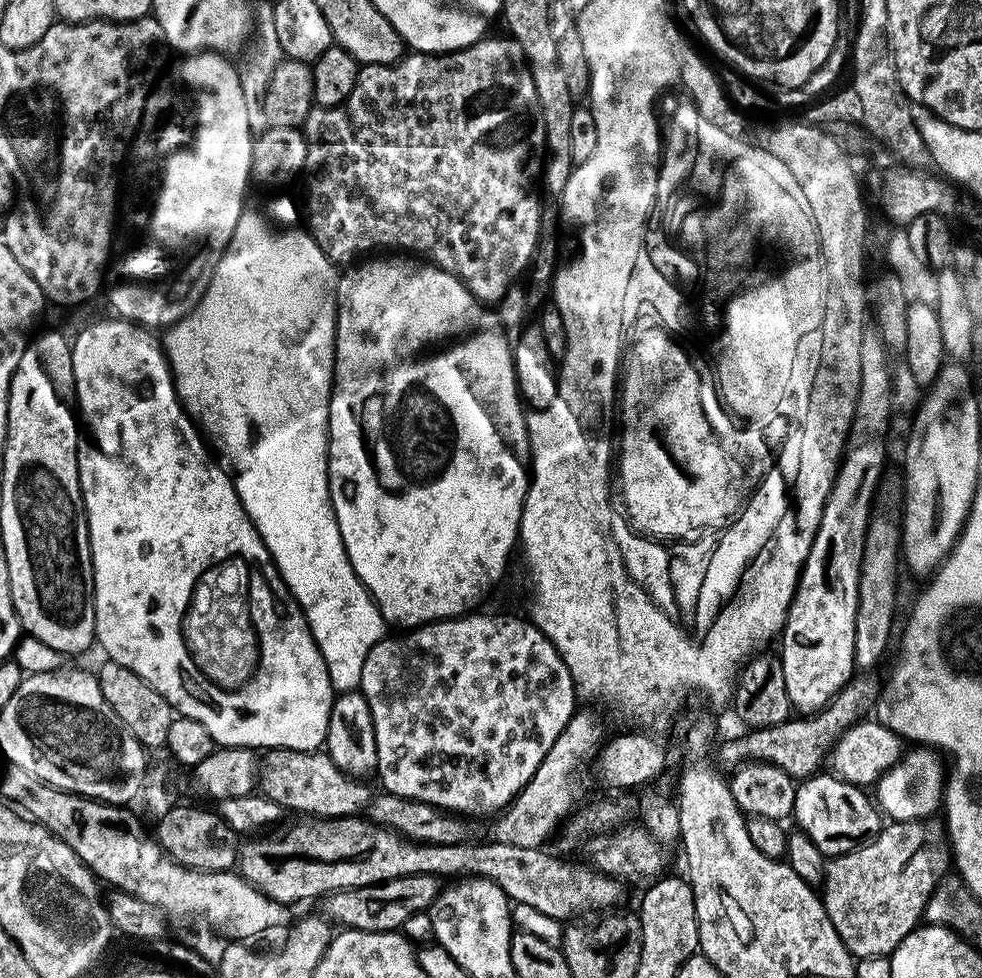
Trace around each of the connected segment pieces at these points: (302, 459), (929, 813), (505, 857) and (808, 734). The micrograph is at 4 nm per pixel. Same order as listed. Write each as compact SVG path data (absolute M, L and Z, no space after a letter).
M276 194L268 204L268 216L260 212L245 210L238 218L238 226L228 243L228 249L222 254L214 274L210 278L210 286L206 286L204 297L197 302L190 314L183 316L178 323L167 329L162 336L164 355L168 357L168 367L172 369L172 381L176 383L176 396L184 405L185 412L192 417L207 443L218 453L219 459L230 469L230 475L236 485L236 493L240 505L252 519L253 526L258 530L262 542L267 546L280 577L292 591L292 596L304 611L304 617L312 631L314 642L326 662L326 670L330 674L330 682L337 693L354 692L362 682L362 666L366 666L366 654L374 650L374 646L386 635L386 625L378 606L372 601L372 595L366 586L354 574L354 566L350 566L346 546L342 542L342 534L338 530L336 515L332 509L332 495L328 489L328 415L330 414L330 398L336 370L336 285L338 268L322 254L314 238L303 227L287 228L284 224L275 224L272 220L297 219L298 204L295 199Z
M916 746L905 751L904 757L874 785L874 800L889 821L926 820L941 811L946 800L946 760L931 746Z
M359 815L340 816L337 820L304 818L301 821L301 824L292 824L289 828L281 827L271 834L260 834L255 838L245 839L248 841L245 844L243 841L238 848L240 875L249 880L259 892L269 896L271 900L277 900L279 904L295 906L299 900L317 899L316 901L319 901L332 892L374 886L382 882L390 882L394 878L406 878L414 874L430 874L437 878L481 876L484 880L490 880L497 884L507 894L509 901L534 906L534 910L538 910L538 914L546 914L561 922L583 917L580 915L590 911L591 908L600 908L596 910L615 909L619 905L616 903L624 896L625 885L616 877L608 876L604 872L597 872L591 866L583 868L580 864L567 864L566 861L544 852L548 850L543 847L527 848L497 840L487 842L488 844L474 844L475 842L415 844L407 837L401 836L395 829L385 828L380 824L373 823L368 818L361 818Z
M853 675L844 689L819 712L805 715L803 718L790 718L769 728L748 730L745 731L745 736L736 736L733 740L726 741L720 748L719 767L724 770L735 770L743 764L751 764L753 760L761 760L786 770L786 774L793 778L815 776L823 769L820 768L823 764L825 767L832 747L842 733L850 730L850 726L854 726L859 720L865 719L871 713L868 712L871 708L873 711L877 707L881 692L881 685L876 685L870 677Z

